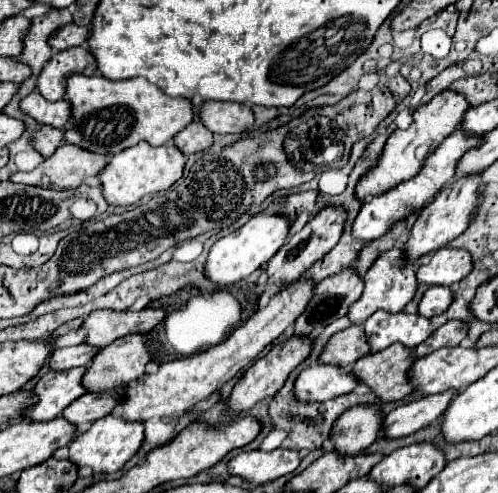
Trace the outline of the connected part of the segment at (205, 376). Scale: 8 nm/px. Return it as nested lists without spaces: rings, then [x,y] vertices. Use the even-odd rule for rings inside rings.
[[[298,279],[284,289],[280,289],[276,295],[270,297],[270,301],[258,309],[244,325],[234,329],[228,339],[222,343],[210,347],[208,351],[174,359],[170,363],[160,365],[158,373],[154,375],[142,375],[136,383],[132,383],[126,389],[124,399],[118,403],[114,413],[122,415],[128,421],[148,421],[152,417],[162,419],[176,419],[184,415],[188,409],[192,409],[198,401],[206,399],[214,391],[218,391],[226,381],[230,381],[240,369],[254,363],[254,359],[272,345],[306,309],[314,295],[314,281],[312,279]]]

